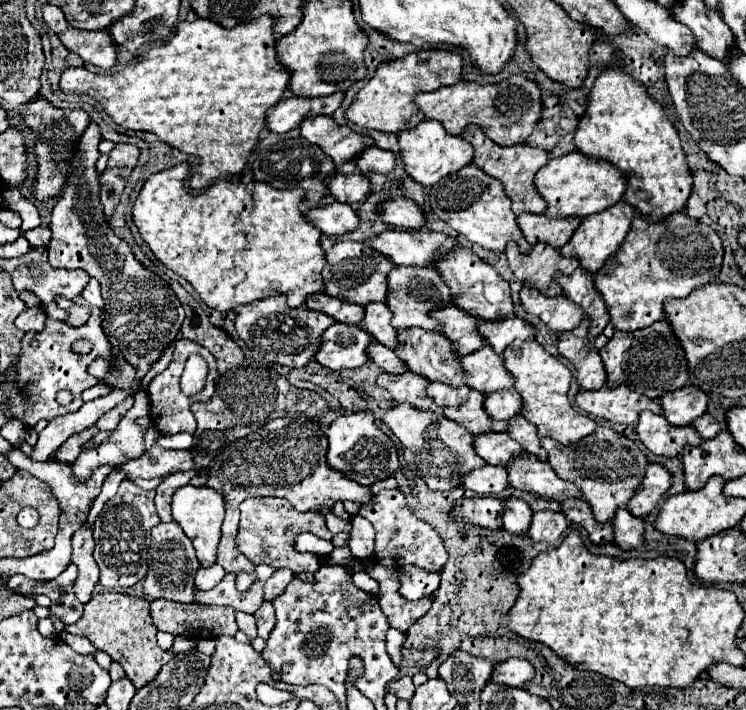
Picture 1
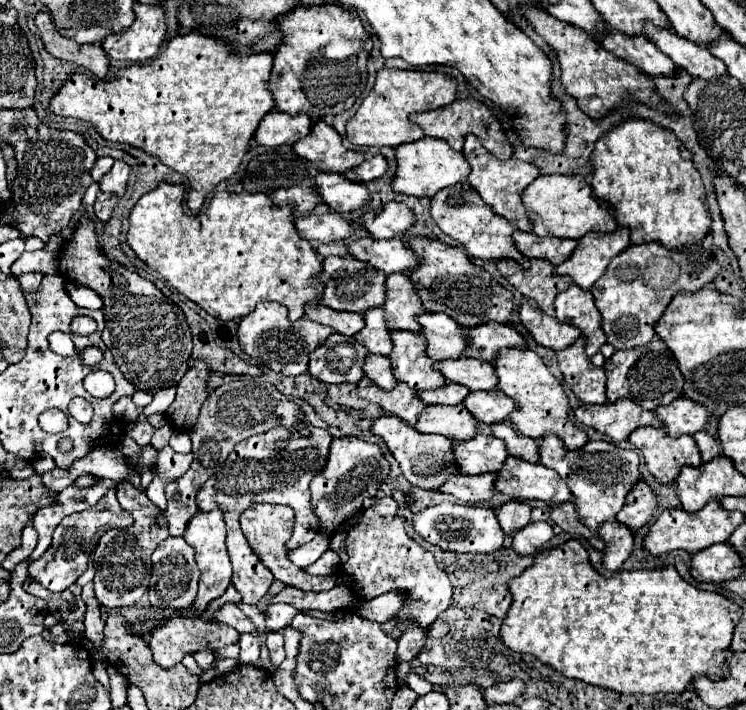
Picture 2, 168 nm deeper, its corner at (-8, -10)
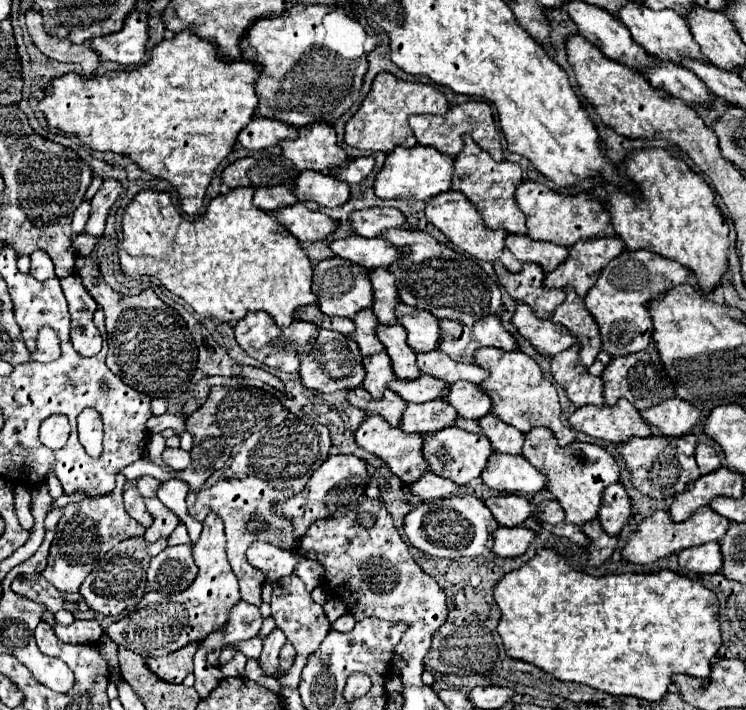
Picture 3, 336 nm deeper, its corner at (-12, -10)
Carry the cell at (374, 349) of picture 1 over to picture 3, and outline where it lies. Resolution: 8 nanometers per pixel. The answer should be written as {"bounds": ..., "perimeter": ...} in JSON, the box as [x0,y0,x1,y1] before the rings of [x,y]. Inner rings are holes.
{"bounds":[362,352,394,400],"perimeter":[[[378,352],[378,354],[372,354],[372,356],[364,356],[362,366],[366,370],[362,386],[370,392],[370,396],[374,400],[380,400],[380,396],[386,390],[388,380],[394,380],[394,372],[392,372],[392,364],[388,360],[388,354]]]}

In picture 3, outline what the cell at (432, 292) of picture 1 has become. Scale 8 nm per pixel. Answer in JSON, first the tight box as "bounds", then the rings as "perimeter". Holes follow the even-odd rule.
{"bounds":[368,268,400,324],"perimeter":[[[376,268],[368,272],[368,278],[372,280],[372,294],[374,294],[374,304],[372,310],[378,318],[380,324],[394,324],[396,322],[396,302],[400,298],[396,296],[396,286],[394,286],[394,276],[386,268]]]}

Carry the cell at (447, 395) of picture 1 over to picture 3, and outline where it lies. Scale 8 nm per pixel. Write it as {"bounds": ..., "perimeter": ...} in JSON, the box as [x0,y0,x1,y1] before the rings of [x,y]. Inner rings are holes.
{"bounds":[388,376,448,402],"perimeter":[[[418,376],[414,380],[392,380],[388,382],[388,388],[394,390],[398,396],[402,396],[402,400],[406,402],[430,402],[430,400],[440,400],[440,396],[444,394],[444,388],[448,384],[444,384],[444,380],[436,380],[434,376]]]}

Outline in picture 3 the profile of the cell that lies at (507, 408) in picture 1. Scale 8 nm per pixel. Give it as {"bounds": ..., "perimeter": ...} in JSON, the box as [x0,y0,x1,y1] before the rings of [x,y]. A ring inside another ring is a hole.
{"bounds":[442,382,490,420],"perimeter":[[[454,382],[446,388],[442,396],[448,404],[456,408],[456,412],[470,420],[480,420],[490,414],[490,400],[486,392],[480,392],[478,384],[472,382]]]}

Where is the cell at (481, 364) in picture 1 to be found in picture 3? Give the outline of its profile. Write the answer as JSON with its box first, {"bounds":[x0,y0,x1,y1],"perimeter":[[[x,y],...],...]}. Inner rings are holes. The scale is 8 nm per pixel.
{"bounds":[416,350,488,384],"perimeter":[[[440,350],[416,354],[416,364],[418,364],[420,372],[430,374],[434,378],[440,378],[448,384],[458,382],[458,380],[468,380],[468,382],[480,384],[480,380],[488,378],[488,372],[484,372],[480,366],[454,362],[450,356],[446,356]]]}

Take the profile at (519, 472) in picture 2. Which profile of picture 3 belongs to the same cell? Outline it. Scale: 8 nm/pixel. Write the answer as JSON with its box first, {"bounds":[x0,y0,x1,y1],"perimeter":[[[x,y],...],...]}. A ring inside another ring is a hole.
{"bounds":[480,452,544,494],"perimeter":[[[492,452],[480,476],[486,486],[506,494],[534,494],[544,488],[544,474],[540,474],[524,456]]]}

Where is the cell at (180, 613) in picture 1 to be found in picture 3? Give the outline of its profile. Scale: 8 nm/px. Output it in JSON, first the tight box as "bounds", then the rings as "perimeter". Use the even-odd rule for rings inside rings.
{"bounds":[146,644,196,684],"perimeter":[[[188,644],[188,648],[180,648],[180,652],[162,656],[162,658],[148,658],[146,666],[164,682],[182,684],[182,680],[192,672],[192,660],[196,654],[196,644]]]}

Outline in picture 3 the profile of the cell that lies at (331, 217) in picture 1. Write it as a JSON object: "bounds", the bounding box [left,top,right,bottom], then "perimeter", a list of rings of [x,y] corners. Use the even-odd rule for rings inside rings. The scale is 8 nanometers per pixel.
{"bounds":[276,202,338,242],"perimeter":[[[302,202],[280,208],[280,212],[276,212],[276,222],[300,242],[324,240],[338,228],[338,224],[332,218],[328,218],[322,212],[308,210]]]}

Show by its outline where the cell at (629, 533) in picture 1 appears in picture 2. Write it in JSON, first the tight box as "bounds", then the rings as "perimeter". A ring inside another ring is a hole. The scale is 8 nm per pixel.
{"bounds":[598,522,634,572],"perimeter":[[[608,522],[602,524],[598,530],[598,536],[604,538],[606,550],[604,550],[604,566],[614,572],[618,570],[632,554],[634,550],[634,532],[626,528],[622,522]]]}

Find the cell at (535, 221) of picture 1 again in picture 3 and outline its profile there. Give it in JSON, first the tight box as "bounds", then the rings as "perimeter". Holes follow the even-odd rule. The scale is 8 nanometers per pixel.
{"bounds":[504,234,568,274],"perimeter":[[[508,234],[504,242],[506,242],[506,248],[520,262],[534,262],[546,274],[552,272],[568,256],[568,248],[556,246],[552,242],[536,242],[536,240],[530,240],[530,236],[512,236],[512,234]]]}

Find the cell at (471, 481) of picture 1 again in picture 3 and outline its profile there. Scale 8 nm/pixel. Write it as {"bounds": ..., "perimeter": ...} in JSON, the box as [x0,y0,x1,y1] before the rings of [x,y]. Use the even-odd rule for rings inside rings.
{"bounds":[408,472,456,500],"perimeter":[[[424,472],[416,482],[408,484],[408,490],[416,496],[420,496],[422,500],[436,500],[436,498],[444,498],[456,492],[456,484],[452,484],[452,480],[444,480],[432,472]]]}

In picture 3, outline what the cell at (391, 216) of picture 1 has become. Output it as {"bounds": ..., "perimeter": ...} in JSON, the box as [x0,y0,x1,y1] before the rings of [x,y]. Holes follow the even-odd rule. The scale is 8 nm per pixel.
{"bounds":[348,208,406,238],"perimeter":[[[364,208],[348,216],[352,230],[364,238],[376,238],[386,228],[398,228],[406,224],[406,218],[396,208]]]}

